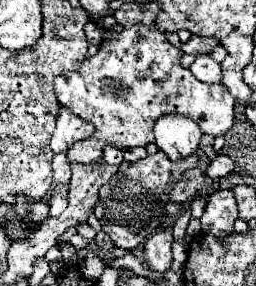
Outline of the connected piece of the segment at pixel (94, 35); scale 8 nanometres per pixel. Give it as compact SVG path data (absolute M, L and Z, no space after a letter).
M87 22L85 28L83 28L83 32L85 32L85 38L87 38L89 44L99 46L99 44L103 42L103 38L101 38L101 30L99 30L97 26L93 26L93 22Z

